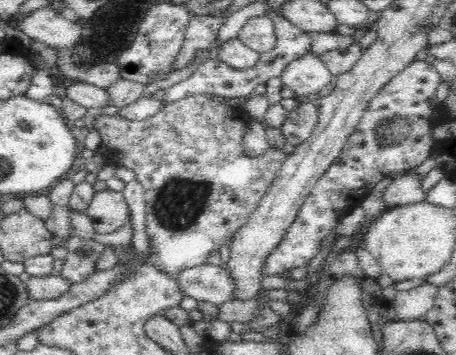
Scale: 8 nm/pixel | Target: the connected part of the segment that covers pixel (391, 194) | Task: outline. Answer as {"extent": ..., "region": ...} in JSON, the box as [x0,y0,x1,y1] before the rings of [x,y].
{"extent":[381,169,427,208],"region":[[[409,169],[394,180],[383,190],[381,200],[388,208],[399,207],[407,204],[419,203],[427,197],[421,189],[421,182],[425,176],[409,173]]]}

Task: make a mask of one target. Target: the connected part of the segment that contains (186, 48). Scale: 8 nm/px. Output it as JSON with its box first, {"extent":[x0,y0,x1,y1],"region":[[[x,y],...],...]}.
{"extent":[172,14,232,70],"region":[[[232,14],[217,15],[193,15],[186,30],[186,40],[180,52],[175,56],[172,63],[173,70],[180,70],[192,62],[195,54],[200,49],[211,49],[217,44],[218,34],[220,34],[220,26],[224,24],[226,18],[230,18]]]}

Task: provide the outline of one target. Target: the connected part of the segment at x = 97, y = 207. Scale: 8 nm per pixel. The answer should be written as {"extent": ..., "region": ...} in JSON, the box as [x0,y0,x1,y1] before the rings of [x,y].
{"extent":[87,189,131,234],"region":[[[105,189],[94,193],[87,212],[98,234],[111,234],[126,224],[131,211],[123,191]]]}

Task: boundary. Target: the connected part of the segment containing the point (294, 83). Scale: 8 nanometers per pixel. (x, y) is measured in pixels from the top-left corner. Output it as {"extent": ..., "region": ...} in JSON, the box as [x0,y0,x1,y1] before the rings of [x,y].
{"extent":[280,53,334,98],"region":[[[308,53],[293,60],[280,77],[283,86],[293,90],[296,98],[301,98],[320,92],[334,76],[319,56]]]}

